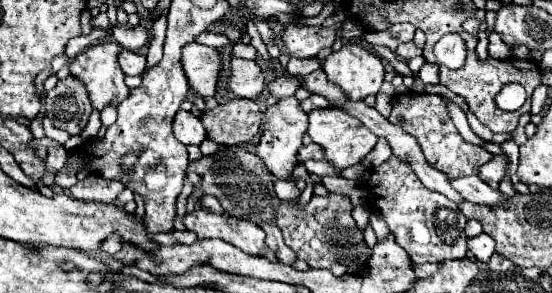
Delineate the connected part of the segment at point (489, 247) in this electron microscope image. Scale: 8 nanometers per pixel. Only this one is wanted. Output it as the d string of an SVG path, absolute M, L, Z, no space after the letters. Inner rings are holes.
M483 236L471 238L471 240L469 240L469 248L471 248L471 250L475 252L475 256L481 258L481 260L483 260L483 258L489 258L489 256L493 254L493 244L491 244L491 242L487 244ZM485 252L487 252L487 254L485 254Z

